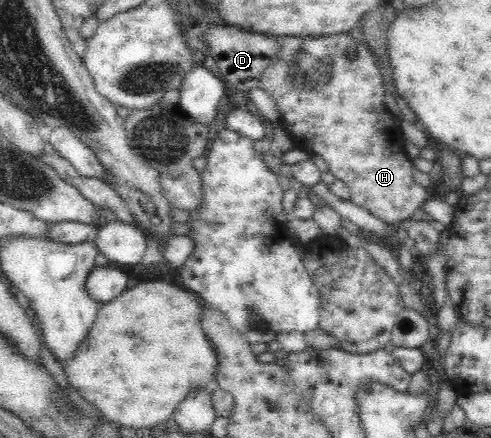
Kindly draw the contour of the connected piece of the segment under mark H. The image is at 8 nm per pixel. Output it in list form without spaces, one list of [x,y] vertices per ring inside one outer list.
[[[348,33],[333,36],[281,36],[278,59],[264,70],[259,88],[275,99],[281,111],[280,125],[287,131],[295,148],[324,160],[328,171],[348,186],[351,200],[386,224],[409,219],[428,199],[426,188],[412,178],[411,159],[404,149],[398,118],[384,105],[384,88],[374,55],[365,43],[356,42]]]

